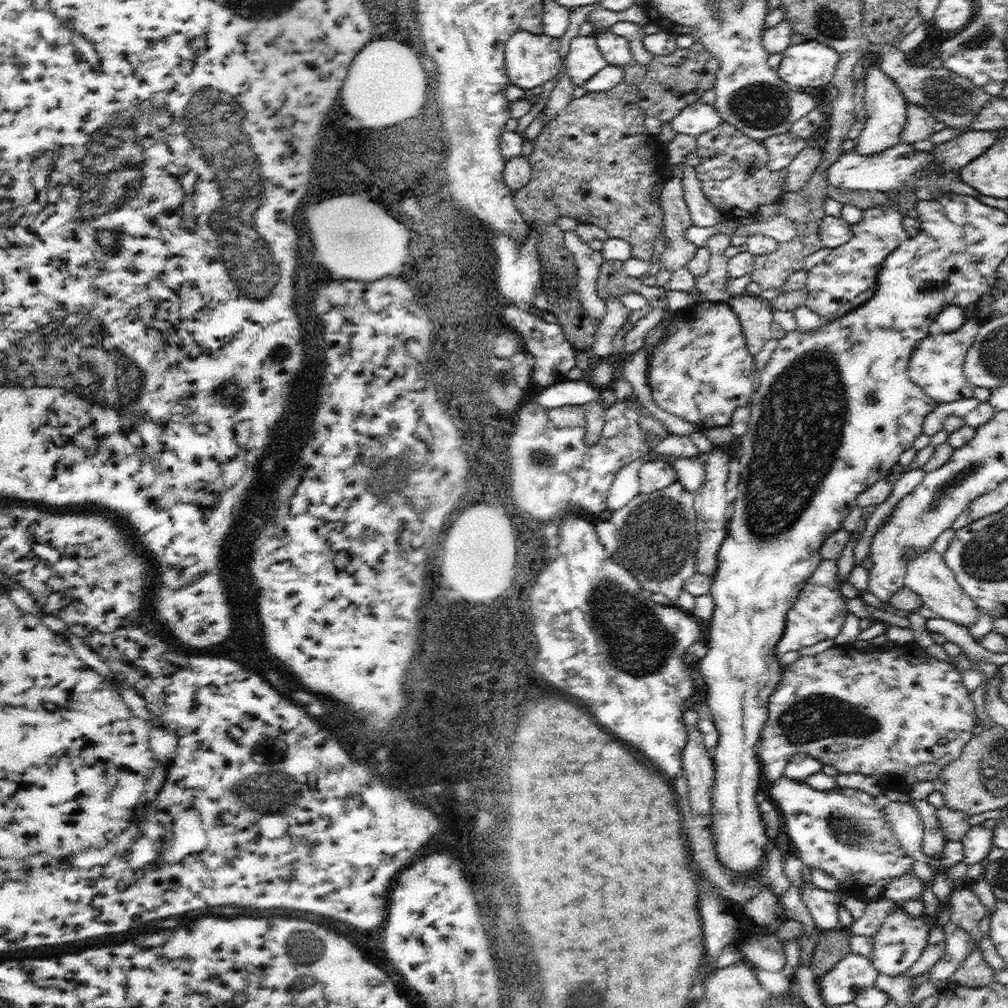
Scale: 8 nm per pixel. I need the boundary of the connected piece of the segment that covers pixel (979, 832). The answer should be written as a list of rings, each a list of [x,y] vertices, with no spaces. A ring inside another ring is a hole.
[[[973,826],[965,832],[965,836],[959,840],[963,844],[963,864],[969,868],[975,868],[975,864],[985,864],[987,854],[993,848],[993,832]]]

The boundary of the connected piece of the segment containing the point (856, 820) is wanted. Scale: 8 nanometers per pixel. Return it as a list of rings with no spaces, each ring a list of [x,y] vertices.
[[[783,774],[783,778],[775,780],[769,788],[771,800],[777,804],[781,816],[783,816],[783,826],[789,842],[797,850],[797,858],[805,866],[817,866],[831,874],[839,886],[841,892],[847,896],[855,896],[867,902],[879,900],[883,896],[883,888],[891,878],[897,878],[905,872],[913,870],[913,858],[905,856],[901,850],[899,842],[891,834],[891,830],[883,822],[883,808],[875,802],[865,792],[853,790],[853,788],[833,788],[833,790],[813,790],[805,780],[799,782],[795,778],[789,778]]]

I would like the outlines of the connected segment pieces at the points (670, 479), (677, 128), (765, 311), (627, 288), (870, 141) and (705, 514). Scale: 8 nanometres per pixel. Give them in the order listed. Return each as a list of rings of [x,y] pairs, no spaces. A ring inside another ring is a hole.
[[[661,458],[647,460],[639,468],[639,494],[655,494],[657,490],[673,486],[675,482],[677,482],[677,472],[673,464],[661,462]]]
[[[699,100],[699,102],[693,102],[691,106],[683,108],[667,124],[673,128],[675,134],[689,134],[689,136],[697,136],[699,138],[699,134],[717,128],[721,122],[723,120],[717,114],[717,110],[713,110],[711,106],[707,106],[707,104],[703,104]]]
[[[737,296],[727,302],[727,306],[737,314],[745,344],[749,354],[757,356],[763,346],[773,338],[769,326],[773,324],[771,306],[761,296]]]
[[[603,260],[599,268],[599,280],[597,280],[597,296],[605,302],[609,294],[615,294],[615,298],[627,294],[627,292],[639,292],[643,294],[645,288],[639,278],[631,278],[623,272],[623,262],[619,260]]]
[[[873,62],[867,70],[865,70],[865,112],[867,112],[867,120],[865,126],[859,134],[857,140],[853,140],[853,154],[859,156],[879,156],[881,152],[887,152],[889,148],[895,148],[897,144],[903,142],[901,134],[907,122],[907,100],[905,96],[901,96],[899,88],[887,78],[883,76],[881,68],[877,62]]]
[[[713,444],[711,452],[705,452],[705,480],[701,488],[693,494],[693,512],[695,512],[695,532],[699,536],[699,548],[695,554],[695,568],[697,574],[711,574],[711,570],[717,570],[717,552],[727,536],[725,526],[725,510],[729,506],[729,496],[725,492],[725,480],[727,480],[727,464],[729,454],[723,446]]]

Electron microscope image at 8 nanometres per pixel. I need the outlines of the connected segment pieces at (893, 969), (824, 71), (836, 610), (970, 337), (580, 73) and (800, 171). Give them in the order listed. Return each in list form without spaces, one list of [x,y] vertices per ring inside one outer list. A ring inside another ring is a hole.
[[[895,902],[893,910],[885,916],[883,924],[877,928],[877,932],[871,936],[873,946],[871,946],[871,956],[867,956],[877,972],[877,976],[903,976],[921,956],[921,952],[927,946],[931,922],[927,916],[911,918],[909,914],[903,912],[901,904]]]
[[[807,40],[803,44],[789,46],[783,52],[777,76],[783,86],[789,86],[797,92],[809,92],[811,88],[823,88],[825,84],[833,82],[837,62],[839,56],[833,48]]]
[[[821,560],[817,570],[809,576],[809,580],[803,586],[803,590],[799,592],[795,604],[787,612],[785,630],[783,630],[783,636],[777,644],[777,656],[783,656],[789,650],[799,652],[805,646],[813,646],[817,642],[833,640],[835,636],[839,636],[839,630],[841,630],[849,610],[845,610],[847,598],[841,596],[841,592],[839,592],[841,582],[835,580],[835,574],[837,574],[837,562],[835,560]]]
[[[965,320],[963,326],[955,332],[949,332],[949,334],[931,334],[929,332],[923,340],[919,340],[915,350],[911,352],[911,358],[907,364],[909,380],[915,382],[935,402],[955,402],[955,400],[973,398],[975,386],[967,382],[967,378],[963,374],[963,362],[965,362],[967,350],[971,348],[979,328],[981,328],[979,320]]]
[[[575,36],[571,40],[569,54],[565,58],[565,72],[573,86],[583,88],[591,76],[607,66],[609,62],[605,62],[597,50],[597,36]]]
[[[803,148],[793,160],[791,164],[785,168],[785,186],[789,192],[799,192],[807,180],[813,176],[815,168],[821,162],[821,150],[819,148]]]

